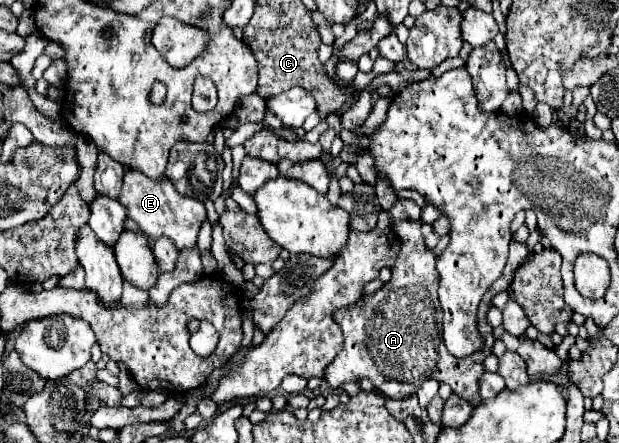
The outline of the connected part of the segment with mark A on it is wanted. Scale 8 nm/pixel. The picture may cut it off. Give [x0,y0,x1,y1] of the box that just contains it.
[325,220,531,404]

